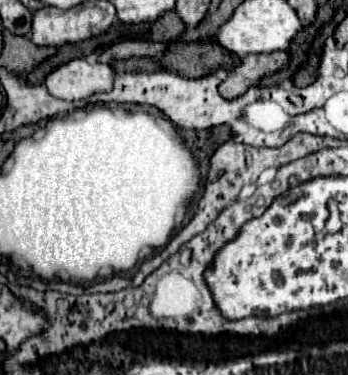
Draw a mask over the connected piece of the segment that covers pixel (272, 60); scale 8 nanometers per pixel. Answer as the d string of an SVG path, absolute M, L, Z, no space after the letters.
M271 52L271 54L249 54L243 58L241 66L233 68L225 82L221 82L219 92L227 100L243 96L251 86L255 86L263 76L281 70L289 62L289 52Z

